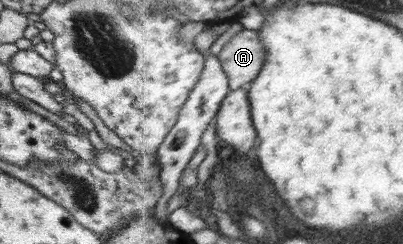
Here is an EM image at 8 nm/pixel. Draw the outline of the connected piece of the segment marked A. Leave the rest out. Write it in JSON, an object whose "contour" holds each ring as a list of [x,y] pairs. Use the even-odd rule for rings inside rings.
{"contour":[[[245,29],[231,36],[219,54],[231,90],[239,90],[259,76],[266,64],[267,49],[258,30]]]}

